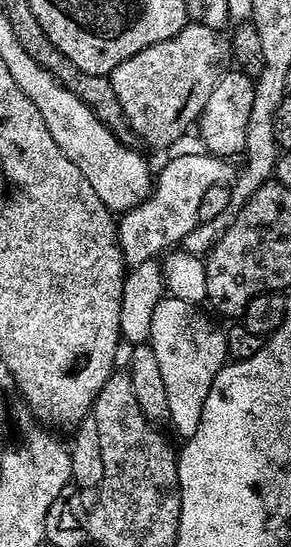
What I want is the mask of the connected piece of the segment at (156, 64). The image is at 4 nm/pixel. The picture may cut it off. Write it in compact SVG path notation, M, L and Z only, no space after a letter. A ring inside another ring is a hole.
M189 21L173 39L158 41L142 49L142 53L134 53L134 57L122 61L122 65L113 69L110 78L114 97L118 97L118 105L122 105L124 123L132 126L138 138L145 139L152 147L168 147L187 133L191 123L193 126L199 120L206 101L210 101L210 93L214 93L214 85L218 85L233 62L229 36L220 34L224 33L215 27Z

